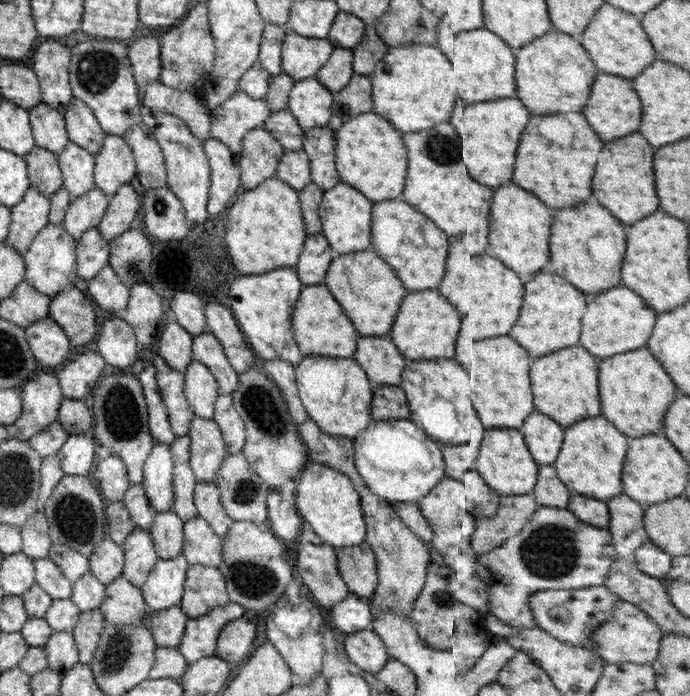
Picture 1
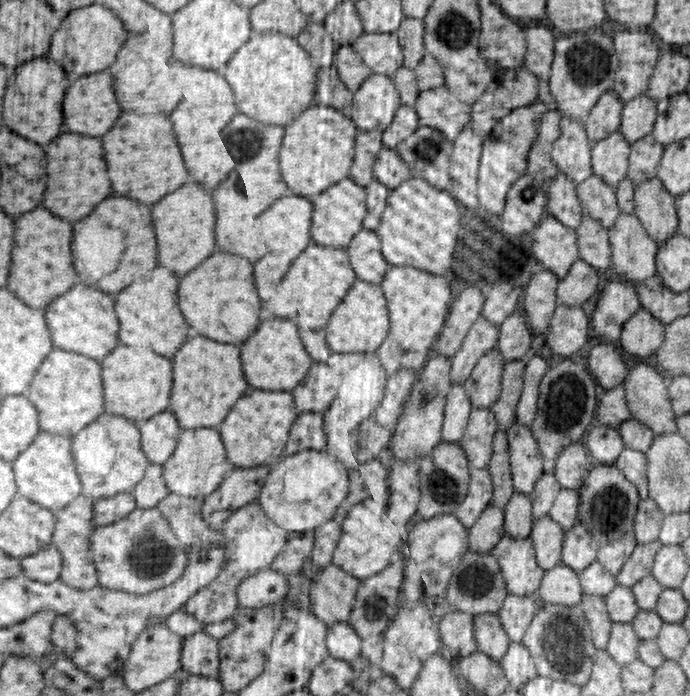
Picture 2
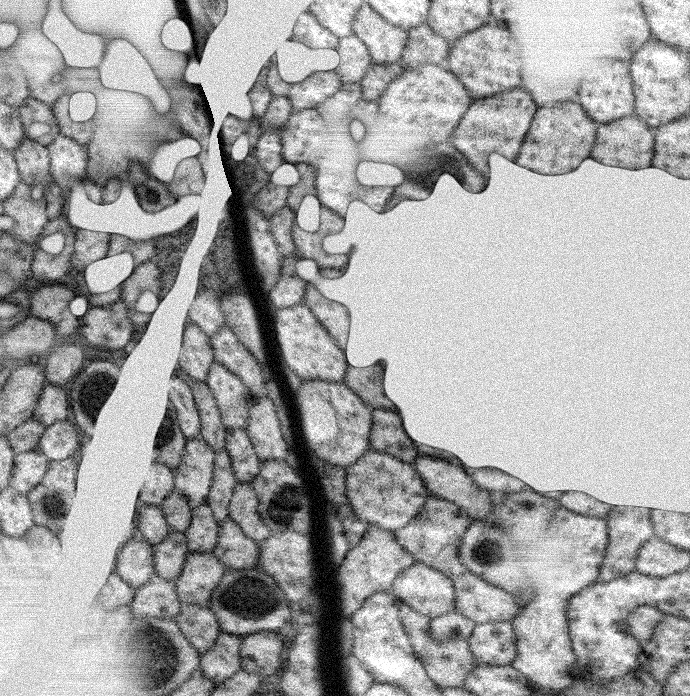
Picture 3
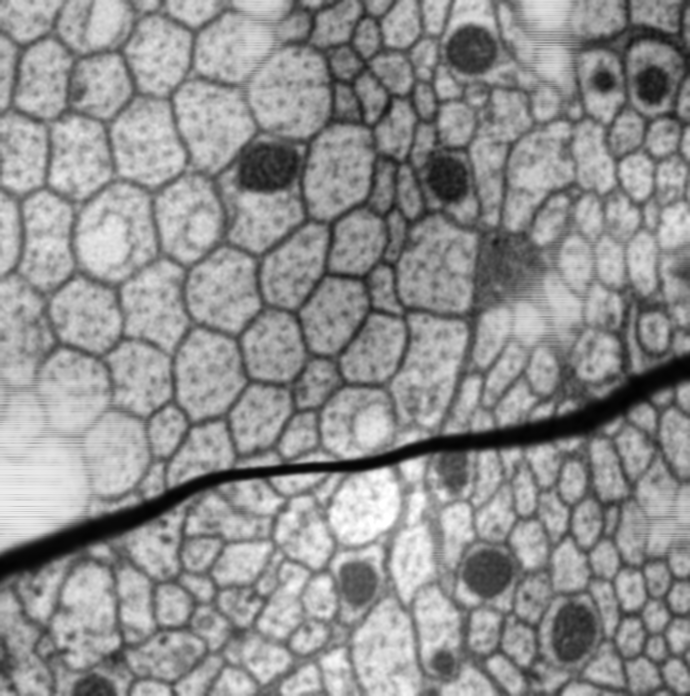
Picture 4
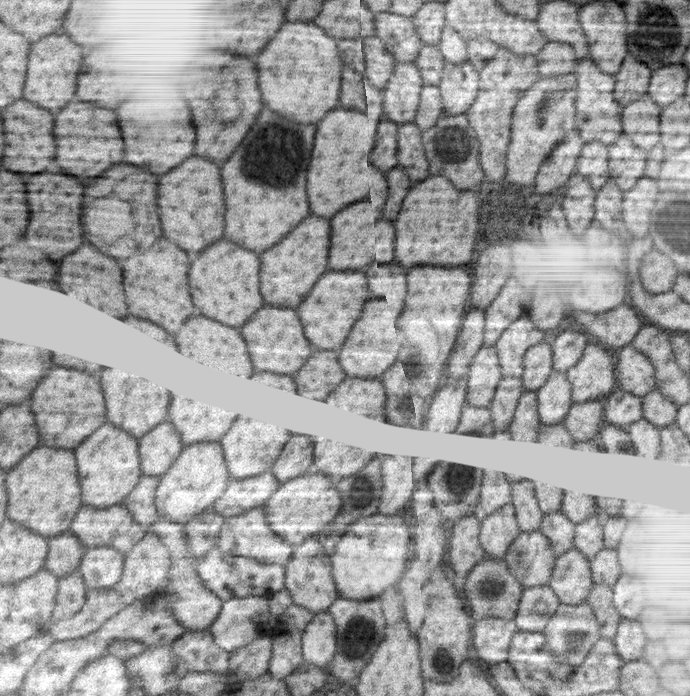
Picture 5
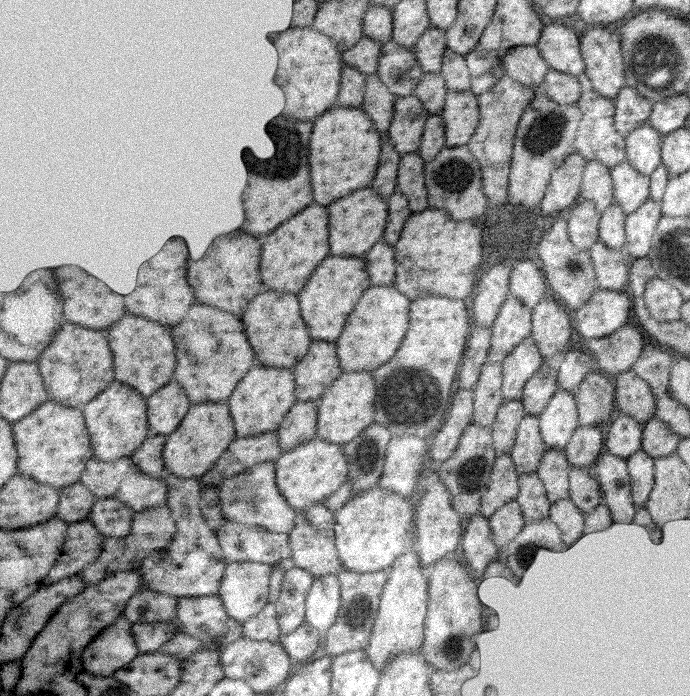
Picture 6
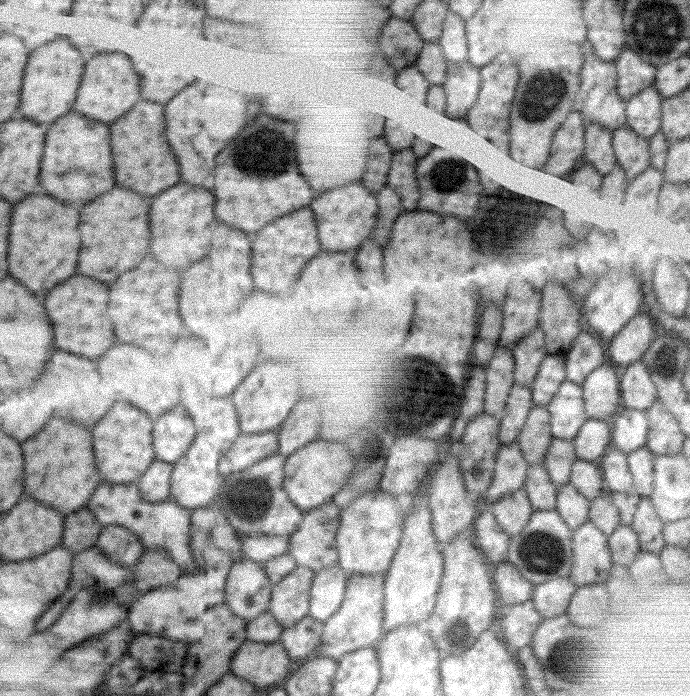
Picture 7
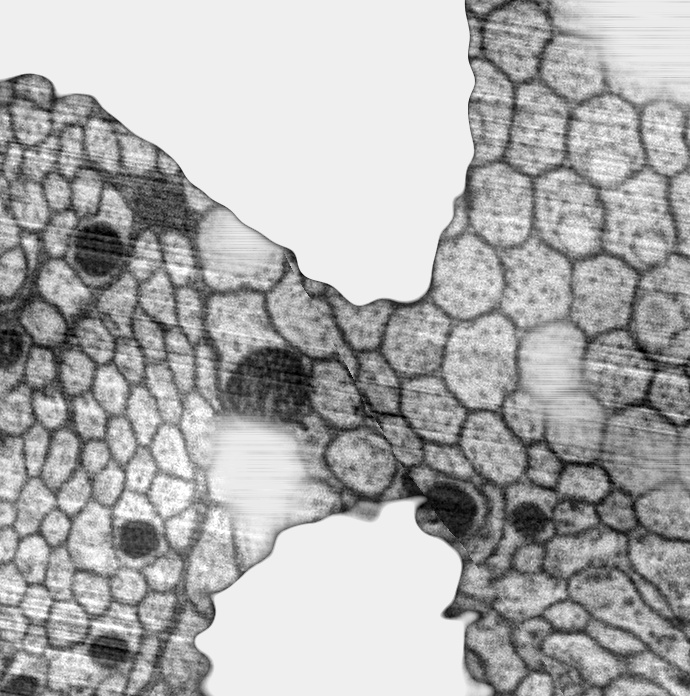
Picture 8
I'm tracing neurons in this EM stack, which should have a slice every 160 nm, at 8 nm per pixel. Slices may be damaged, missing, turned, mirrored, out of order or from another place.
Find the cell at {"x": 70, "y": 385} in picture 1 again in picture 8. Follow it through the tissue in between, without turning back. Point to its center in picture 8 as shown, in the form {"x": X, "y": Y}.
{"x": 46, "y": 326}

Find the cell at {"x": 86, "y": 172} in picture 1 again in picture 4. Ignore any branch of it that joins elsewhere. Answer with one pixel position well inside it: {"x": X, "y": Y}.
{"x": 637, "y": 171}

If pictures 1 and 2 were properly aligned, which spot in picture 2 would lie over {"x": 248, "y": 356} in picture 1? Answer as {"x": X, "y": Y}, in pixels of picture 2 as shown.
{"x": 433, "y": 353}

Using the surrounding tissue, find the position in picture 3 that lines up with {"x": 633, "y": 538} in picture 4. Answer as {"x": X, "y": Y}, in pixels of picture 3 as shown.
{"x": 38, "y": 545}

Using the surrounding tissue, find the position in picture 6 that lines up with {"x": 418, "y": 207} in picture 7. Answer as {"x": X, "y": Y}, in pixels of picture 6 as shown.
{"x": 430, "y": 210}

